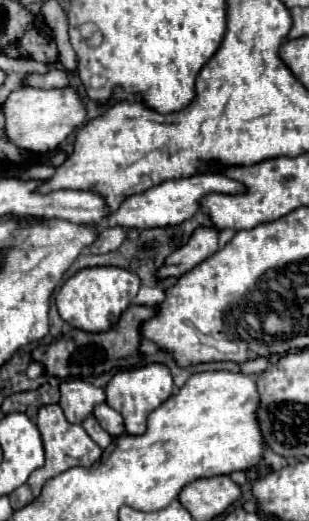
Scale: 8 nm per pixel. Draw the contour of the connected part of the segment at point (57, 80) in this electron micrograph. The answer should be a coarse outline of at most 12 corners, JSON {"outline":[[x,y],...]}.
{"outline":[[59,67],[29,73],[23,85],[53,89],[67,87],[69,73]]}

